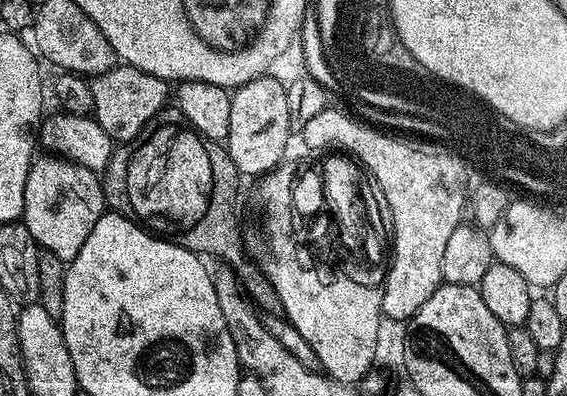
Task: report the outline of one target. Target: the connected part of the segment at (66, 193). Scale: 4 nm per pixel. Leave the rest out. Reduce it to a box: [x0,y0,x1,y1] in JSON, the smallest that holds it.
[23,154,104,261]

